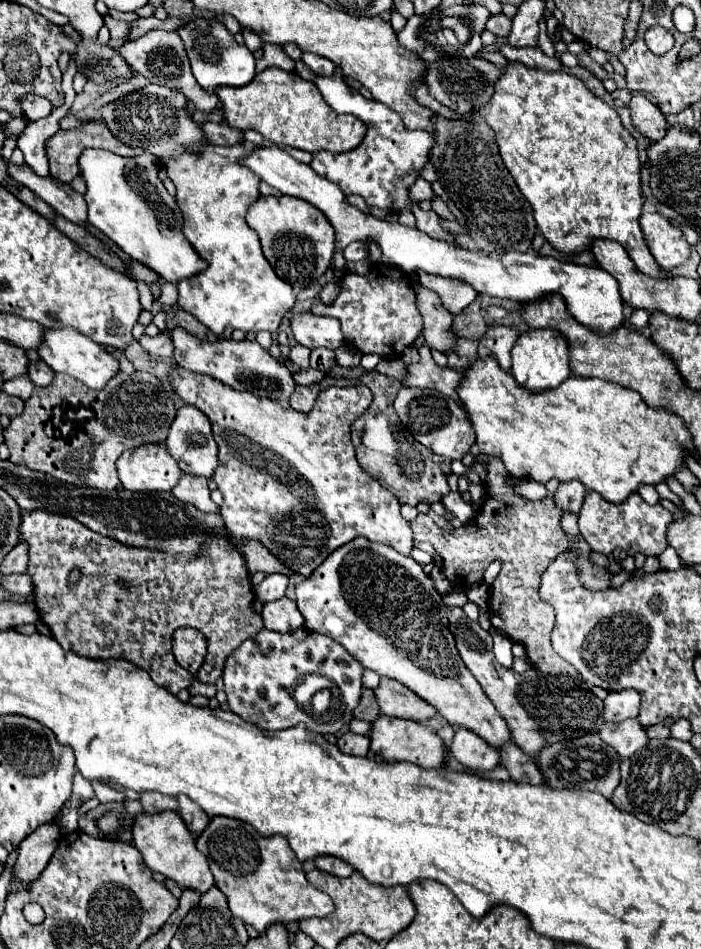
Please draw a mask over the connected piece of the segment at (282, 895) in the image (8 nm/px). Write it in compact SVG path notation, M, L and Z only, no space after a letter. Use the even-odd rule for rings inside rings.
M217 817L211 819L205 831L197 839L197 849L207 857L211 873L215 877L215 885L225 893L229 909L235 917L239 917L243 923L253 925L259 933L263 933L273 923L291 923L305 917L325 917L333 911L333 901L327 893L319 891L305 879L305 871L301 867L301 861L293 855L287 839L283 835L271 835L263 837L249 827L249 823L241 823L237 819L225 819Z

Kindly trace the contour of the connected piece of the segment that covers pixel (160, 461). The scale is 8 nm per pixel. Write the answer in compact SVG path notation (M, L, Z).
M147 443L125 451L117 459L119 481L129 491L169 491L181 477L163 443Z

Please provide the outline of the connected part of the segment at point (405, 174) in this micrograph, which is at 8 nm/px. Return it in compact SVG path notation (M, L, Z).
M317 77L315 85L319 87L325 103L339 113L353 113L357 119L365 121L367 133L359 147L349 153L327 153L319 151L313 155L309 163L317 175L337 183L341 191L349 195L361 195L369 207L379 207L385 213L401 213L409 209L417 219L417 229L425 231L425 235L433 239L445 239L447 243L455 243L455 235L441 227L441 217L435 211L423 211L417 201L409 199L409 189L421 177L421 171L429 163L429 151L435 145L435 137L427 131L407 131L401 123L401 117L393 113L389 107L381 105L379 101L369 101L351 89L343 77Z

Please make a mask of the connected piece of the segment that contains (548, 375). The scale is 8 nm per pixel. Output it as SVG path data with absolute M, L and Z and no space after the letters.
M531 329L519 335L513 351L513 367L511 373L517 383L529 391L543 391L559 387L569 375L569 343L567 339L553 329Z

